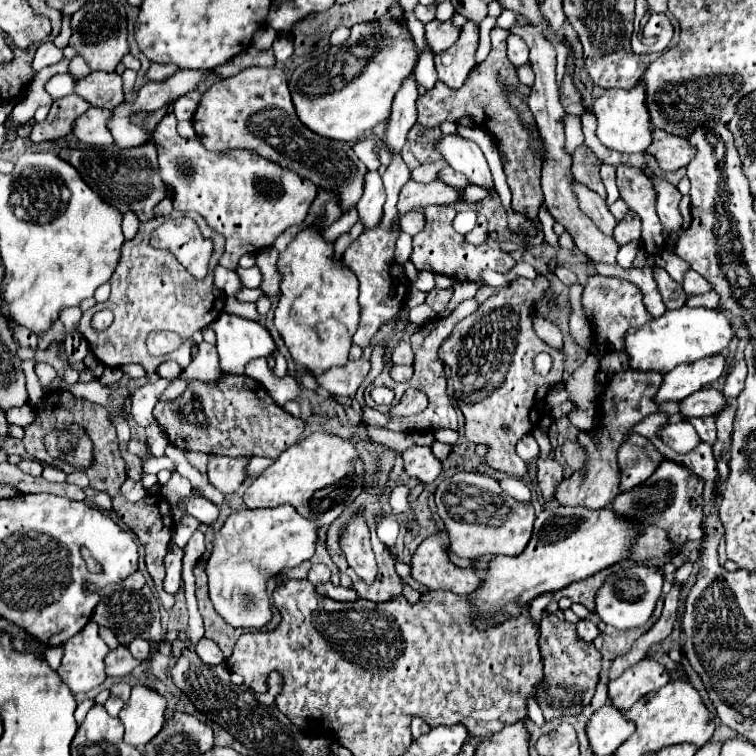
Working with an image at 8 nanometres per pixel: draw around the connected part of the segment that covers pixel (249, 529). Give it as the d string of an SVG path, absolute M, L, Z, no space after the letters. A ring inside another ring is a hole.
M291 505L247 509L229 515L225 525L215 533L213 553L207 559L209 597L215 611L231 625L259 629L271 619L269 599L265 597L265 581L285 567L295 567L315 553L319 529L315 523L299 515Z

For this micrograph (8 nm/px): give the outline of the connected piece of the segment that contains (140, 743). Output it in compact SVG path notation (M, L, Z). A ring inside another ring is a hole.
M133 685L129 701L123 705L119 719L125 725L125 743L143 749L165 723L165 697L149 685Z

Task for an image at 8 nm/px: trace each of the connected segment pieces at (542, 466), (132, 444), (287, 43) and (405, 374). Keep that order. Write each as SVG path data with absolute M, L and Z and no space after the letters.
M537 459L537 487L547 503L555 503L555 487L565 479L563 467L553 459Z
M131 439L131 441L129 441L129 451L131 451L133 455L137 455L139 459L149 459L149 457L151 457L151 455L149 455L149 447L147 447L145 443L137 441L137 439Z
M279 35L273 43L273 53L275 53L275 59L279 63L285 63L291 55L293 55L293 43L287 35Z
M393 365L393 369L391 369L391 379L395 383L409 381L411 375L413 375L413 367L409 367L409 365Z

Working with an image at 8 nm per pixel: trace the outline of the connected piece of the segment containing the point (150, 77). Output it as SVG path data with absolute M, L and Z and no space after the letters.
M151 63L149 69L145 71L145 79L147 81L165 81L167 77L171 77L179 67L171 67L171 65L161 65L161 63Z

